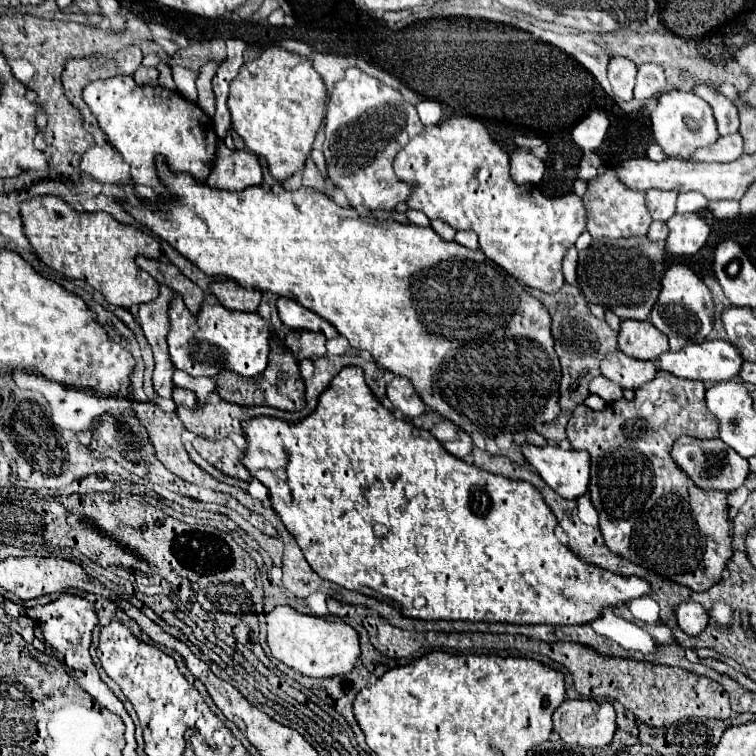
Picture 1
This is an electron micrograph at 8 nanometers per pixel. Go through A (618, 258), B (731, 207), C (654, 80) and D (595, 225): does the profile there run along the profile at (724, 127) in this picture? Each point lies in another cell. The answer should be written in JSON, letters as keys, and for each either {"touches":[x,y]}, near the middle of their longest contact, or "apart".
{"A":"apart","B":"apart","C":"apart","D":"apart"}

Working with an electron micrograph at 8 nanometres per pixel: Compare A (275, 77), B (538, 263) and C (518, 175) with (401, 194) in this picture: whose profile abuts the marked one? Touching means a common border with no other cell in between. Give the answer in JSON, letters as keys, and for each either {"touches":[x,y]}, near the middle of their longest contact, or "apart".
{"A":{"touches":[325,107]},"B":{"touches":[395,171]},"C":"apart"}

